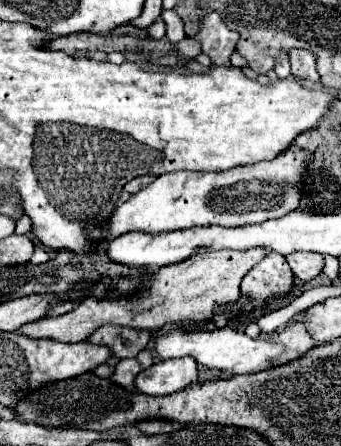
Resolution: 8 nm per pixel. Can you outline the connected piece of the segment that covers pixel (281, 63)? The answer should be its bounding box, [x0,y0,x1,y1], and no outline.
[274,50,290,78]

